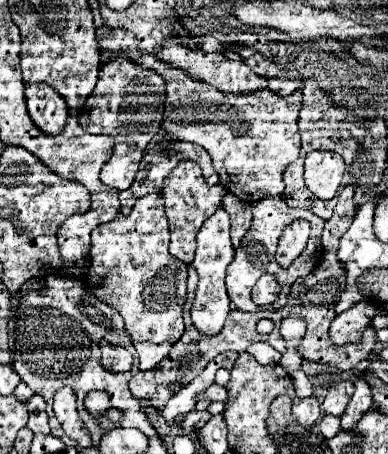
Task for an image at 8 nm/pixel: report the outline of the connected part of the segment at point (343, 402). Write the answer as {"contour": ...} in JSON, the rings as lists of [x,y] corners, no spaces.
{"contour":[[[340,381],[338,385],[328,389],[328,395],[322,401],[322,411],[332,413],[332,415],[342,415],[344,407],[348,405],[348,399],[354,393],[354,383],[352,381]]]}

